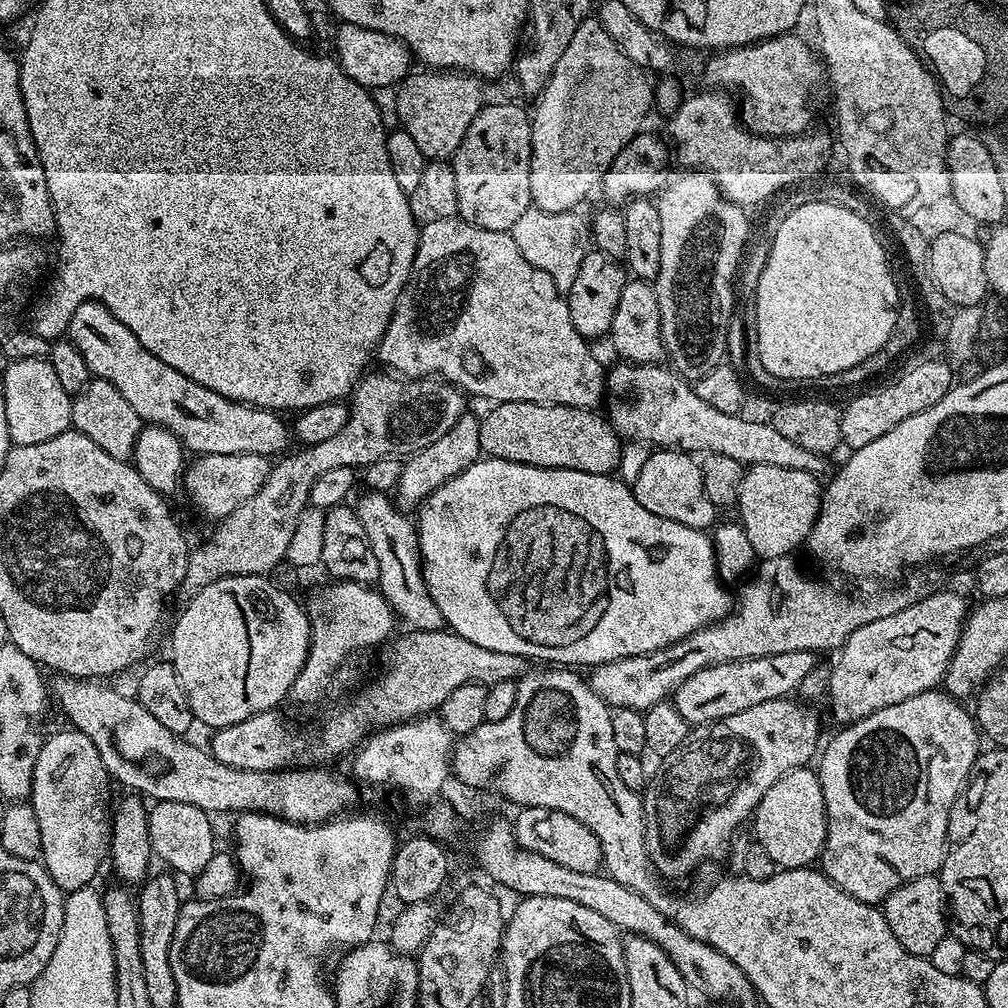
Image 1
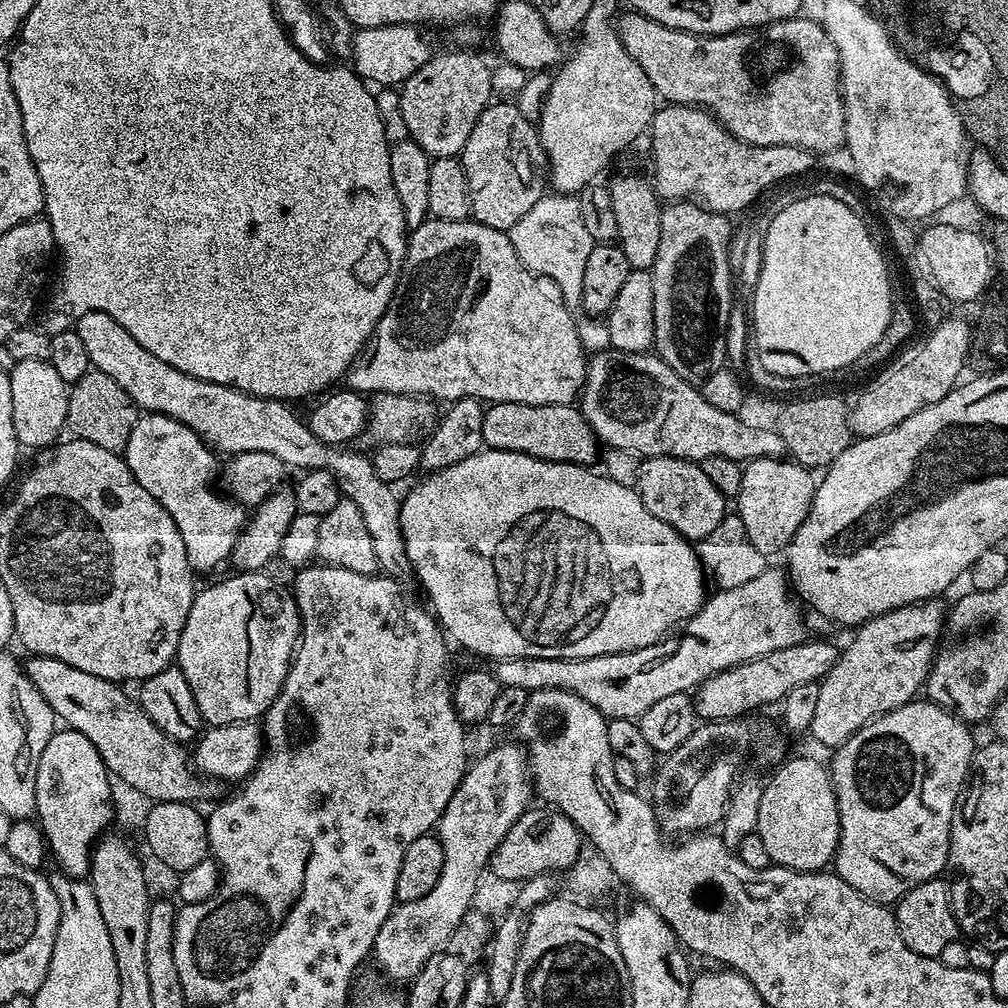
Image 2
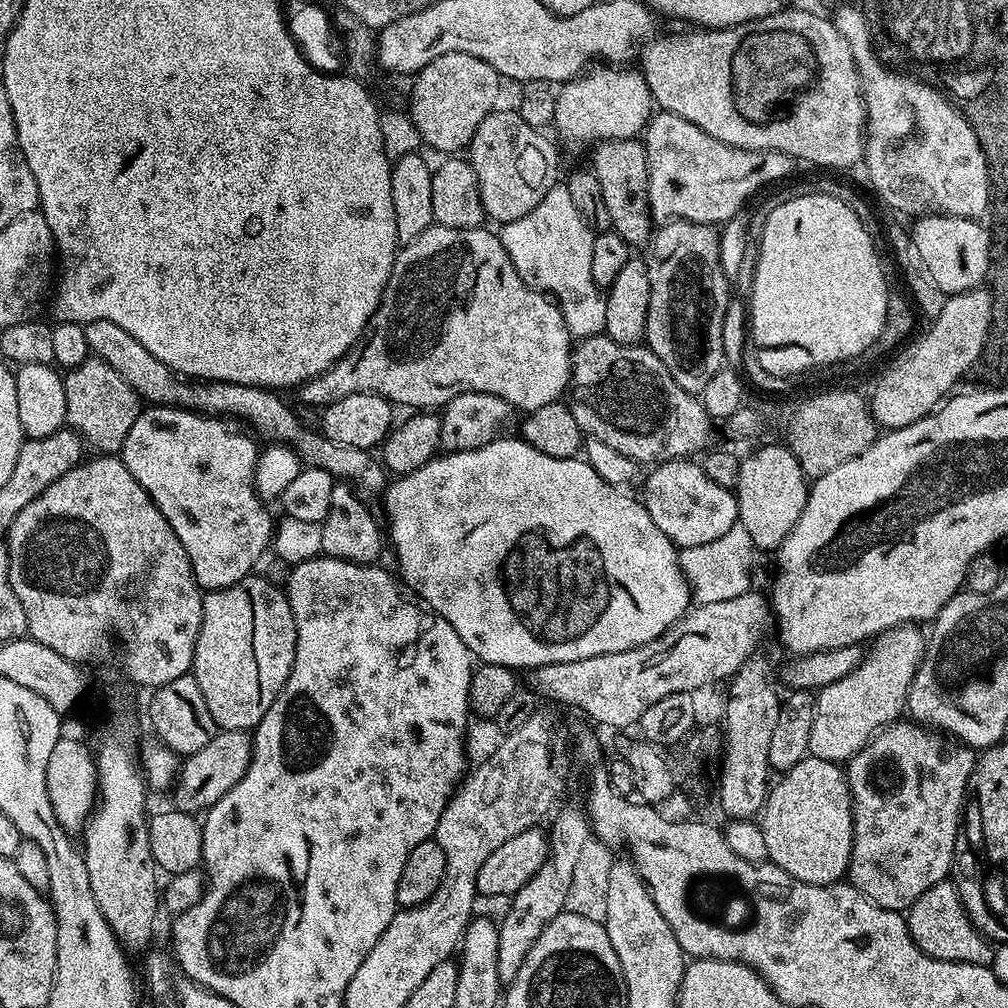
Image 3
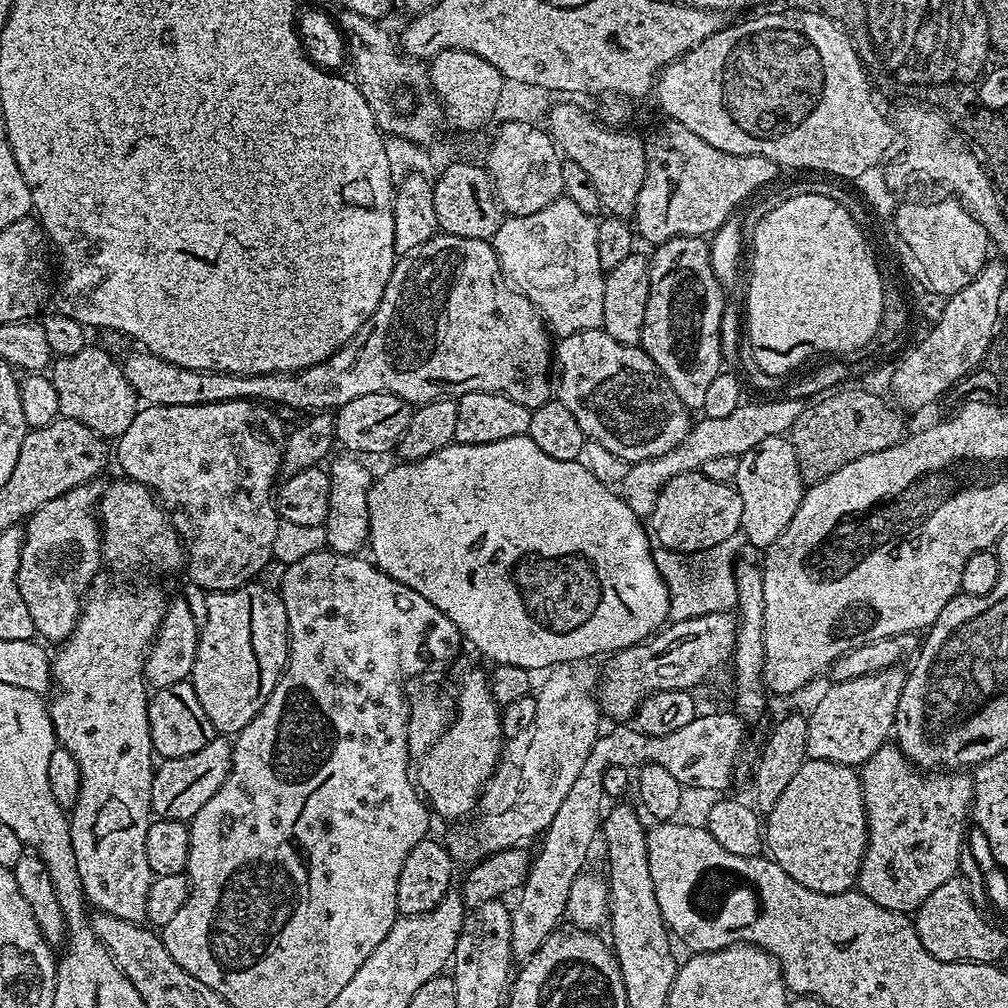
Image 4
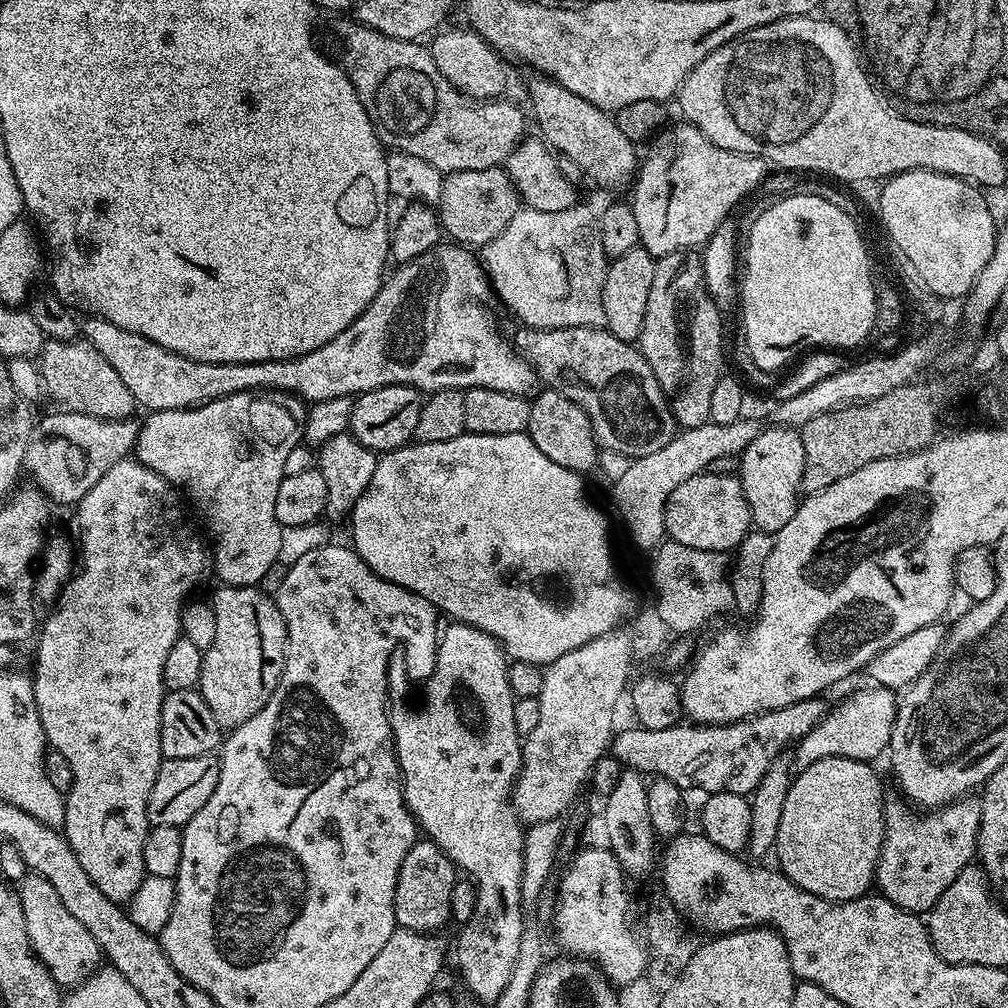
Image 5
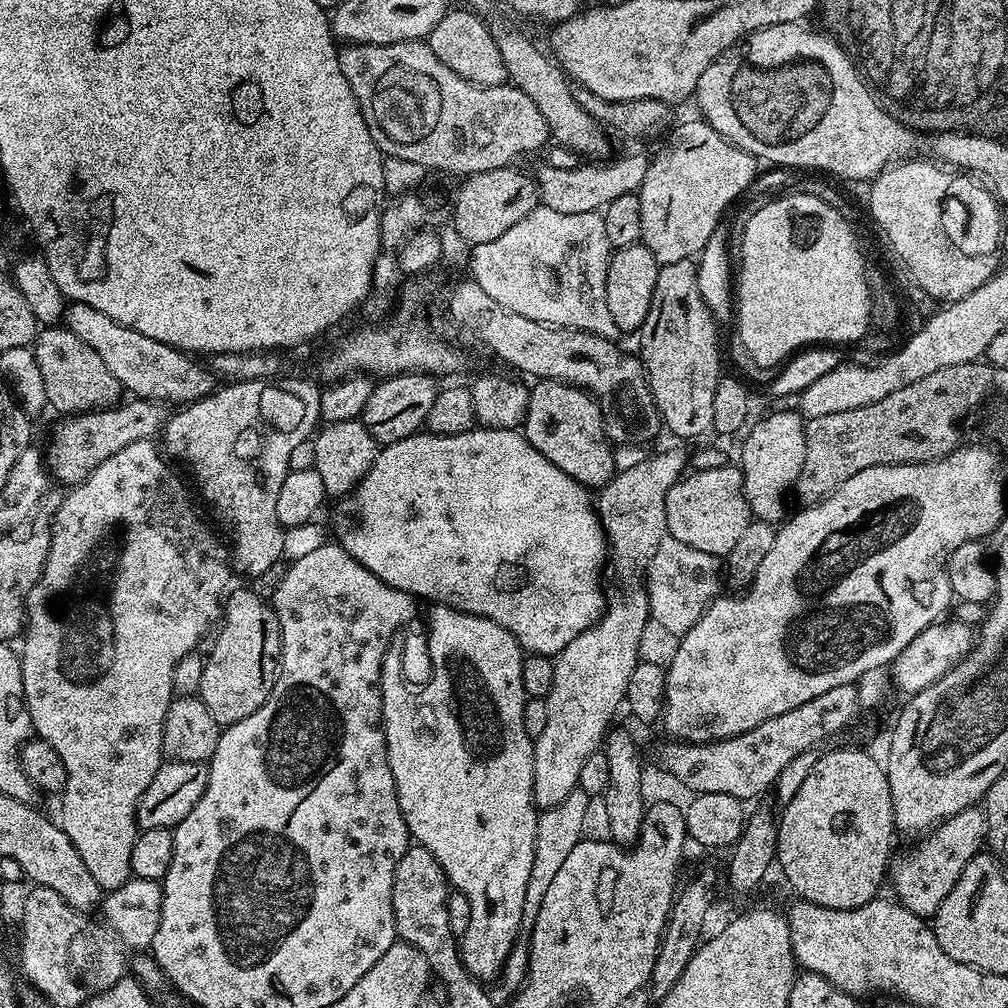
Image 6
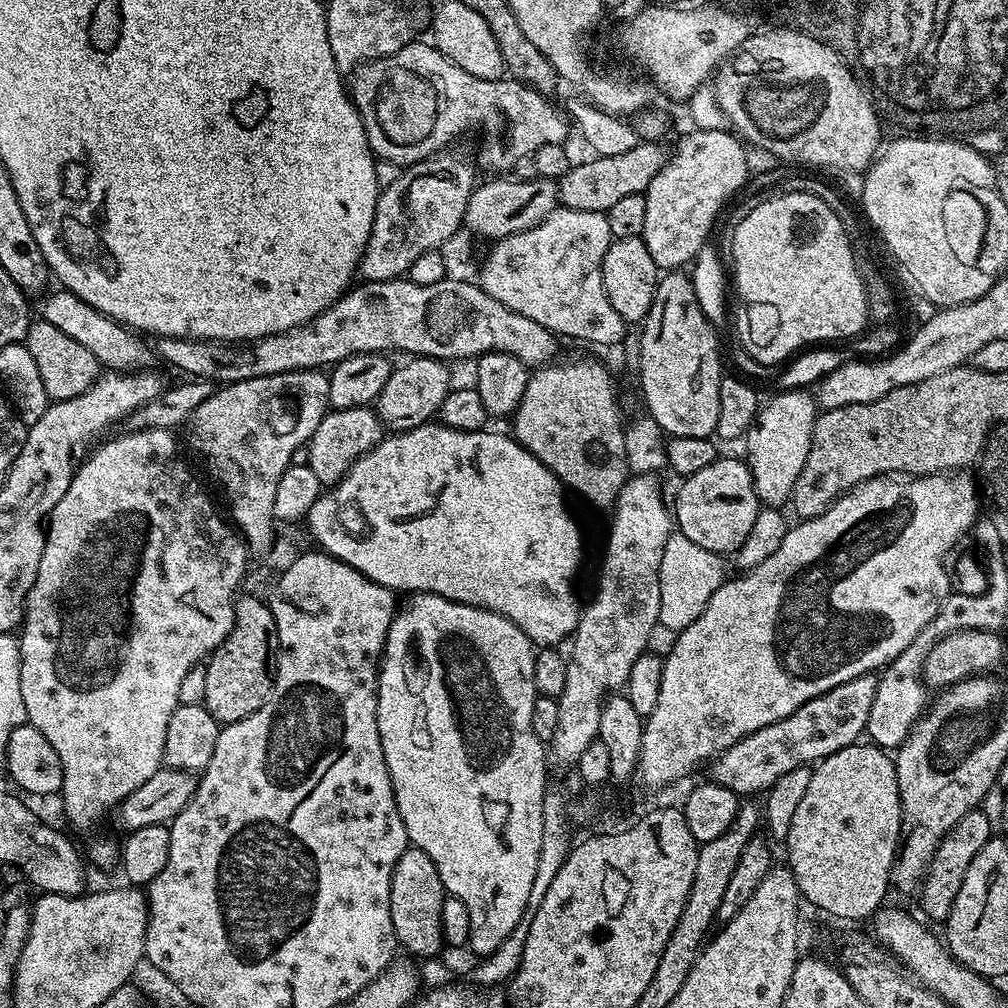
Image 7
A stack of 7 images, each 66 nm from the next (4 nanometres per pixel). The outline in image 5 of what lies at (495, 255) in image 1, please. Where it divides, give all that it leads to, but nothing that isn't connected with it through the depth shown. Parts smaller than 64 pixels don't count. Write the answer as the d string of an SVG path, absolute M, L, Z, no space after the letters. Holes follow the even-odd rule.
M441 242L436 247L426 250L426 254L418 254L418 258L408 260L405 264L399 265L395 270L396 273L389 275L384 283L380 285L378 294L374 298L374 302L370 302L370 306L366 306L364 313L357 318L350 326L346 326L346 330L342 330L342 334L338 334L326 346L318 346L318 350L310 350L305 356L295 356L289 360L267 360L266 362L250 362L249 364L219 364L218 362L198 362L186 358L182 354L174 354L170 350L166 350L162 346L158 346L158 342L150 342L150 338L146 338L137 332L128 332L125 328L114 326L114 322L104 320L100 316L89 315L88 321L83 321L82 336L88 343L94 346L94 350L98 350L98 354L102 354L102 358L106 358L106 362L110 362L110 366L114 366L114 370L118 374L118 378L122 378L122 382L130 390L130 394L134 394L137 405L141 409L148 412L161 412L162 410L182 410L183 408L196 408L199 404L209 404L215 400L226 398L230 394L238 394L239 392L260 392L261 390L271 390L276 394L291 394L293 397L299 398L301 401L307 402L309 405L317 404L318 402L326 402L330 398L342 398L343 396L357 397L362 392L370 390L378 390L382 386L394 386L395 384L405 384L411 388L416 388L421 394L431 394L438 390L454 390L455 388L467 390L469 388L490 388L492 390L502 390L506 394L514 394L525 398L531 397L538 388L538 377L533 370L531 364L525 356L521 356L519 351L511 343L508 344L500 337L498 329L492 325L492 320L488 317L488 312L484 308L464 308L471 300L484 300L488 294L490 296L490 281L488 273L485 271L484 265L478 259L477 253L469 250L467 247L461 246L455 242Z

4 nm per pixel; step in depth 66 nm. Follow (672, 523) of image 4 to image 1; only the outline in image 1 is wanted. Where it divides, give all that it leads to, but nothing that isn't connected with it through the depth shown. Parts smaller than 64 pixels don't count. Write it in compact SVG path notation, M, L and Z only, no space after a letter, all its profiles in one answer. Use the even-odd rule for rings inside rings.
M679 450L653 451L630 487L634 498L638 498L650 514L658 514L658 518L670 518L670 522L682 522L682 526L701 530L711 529L717 523L718 509L710 502L706 486L702 486L700 460L695 455Z

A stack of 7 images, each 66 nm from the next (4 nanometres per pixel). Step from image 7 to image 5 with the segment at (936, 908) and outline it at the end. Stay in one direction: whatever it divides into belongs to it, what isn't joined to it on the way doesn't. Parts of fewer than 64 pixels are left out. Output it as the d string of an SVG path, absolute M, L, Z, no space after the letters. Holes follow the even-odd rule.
M961 796L939 810L924 810L919 814L911 803L900 798L885 799L883 807L884 841L876 866L875 887L879 895L894 902L894 906L907 912L927 914L938 898L946 894L946 886L950 886L977 855L982 818L980 796Z

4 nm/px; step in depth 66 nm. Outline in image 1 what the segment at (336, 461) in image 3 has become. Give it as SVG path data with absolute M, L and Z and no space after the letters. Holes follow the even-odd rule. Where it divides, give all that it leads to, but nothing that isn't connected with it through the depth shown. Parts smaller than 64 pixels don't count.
M87 300L74 310L74 314L68 323L67 339L86 358L86 366L90 366L93 377L97 380L109 380L114 385L118 394L134 406L141 421L145 425L165 428L174 434L180 443L184 445L189 453L209 456L210 454L262 454L269 458L279 457L287 453L288 436L290 440L290 428L283 424L281 417L273 412L271 408L256 408L253 404L243 404L237 400L226 398L198 382L194 378L186 378L174 366L166 366L162 358L150 354L134 334L110 310L99 300ZM371 490L361 491L361 496L357 495L354 500L356 509L356 517L358 522L362 522L362 530L366 530L366 534L370 538L370 546L374 550L374 558L378 558L378 570L375 572L375 579L380 579L378 583L379 592L384 595L386 602L392 607L392 611L396 613L401 621L404 620L409 624L409 629L418 632L439 632L442 628L442 619L440 610L434 598L430 596L430 590L424 581L424 570L420 559L420 538L418 528L415 523L412 524L407 520L405 513L397 508L391 495L374 492Z

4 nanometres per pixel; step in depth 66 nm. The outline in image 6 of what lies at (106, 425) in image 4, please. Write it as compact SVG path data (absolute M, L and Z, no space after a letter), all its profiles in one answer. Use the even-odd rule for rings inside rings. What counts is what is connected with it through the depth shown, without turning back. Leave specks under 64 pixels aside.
M41 327L36 333L34 351L38 358L38 370L42 370L49 409L80 414L93 406L115 405L121 399L122 389L118 378L110 374L100 355L92 347L86 346L86 342L82 342L82 338L78 338L78 334L68 327Z

